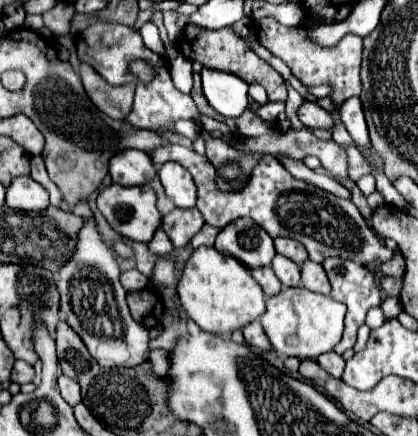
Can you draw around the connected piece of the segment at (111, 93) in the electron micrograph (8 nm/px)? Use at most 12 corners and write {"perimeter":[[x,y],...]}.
{"perimeter":[[79,63],[89,99],[113,119],[133,107],[133,85],[113,87]]}

